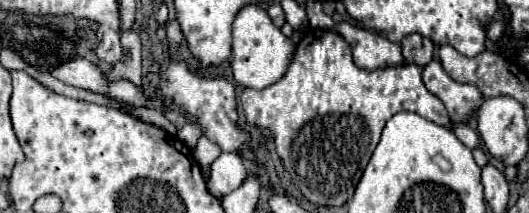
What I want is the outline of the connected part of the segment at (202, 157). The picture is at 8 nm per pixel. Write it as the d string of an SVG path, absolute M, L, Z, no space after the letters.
M200 137L198 139L198 145L194 147L194 159L198 161L200 169L202 169L202 177L208 181L208 175L210 175L210 165L212 161L222 153L220 147L216 143L212 143L208 137Z

